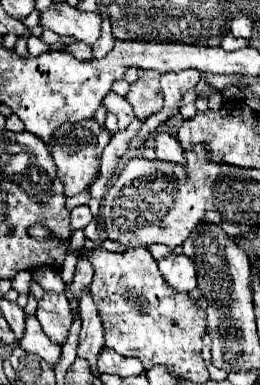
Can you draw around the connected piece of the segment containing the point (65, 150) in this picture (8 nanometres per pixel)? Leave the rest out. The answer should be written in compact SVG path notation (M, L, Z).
M91 117L77 123L63 123L59 131L55 131L55 139L51 143L51 155L57 165L59 179L65 185L65 195L77 195L91 187L91 183L97 179L99 173L99 161L97 161L97 135L101 133L101 125Z

